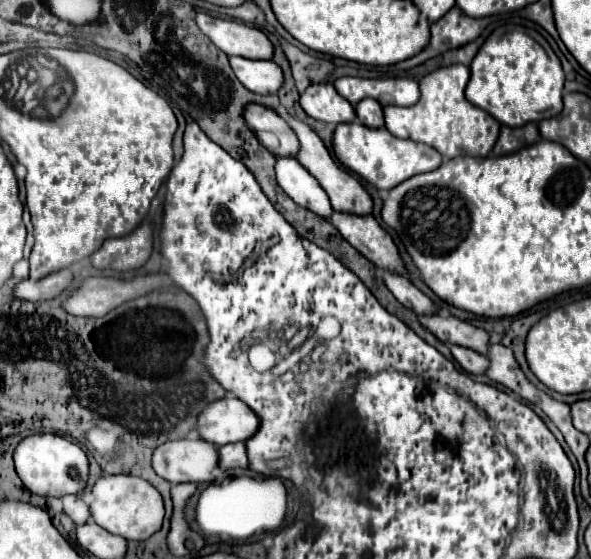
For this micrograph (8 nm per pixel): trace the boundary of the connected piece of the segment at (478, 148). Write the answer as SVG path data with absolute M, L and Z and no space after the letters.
M451 65L441 67L429 75L425 75L421 83L421 99L411 107L397 107L387 105L385 111L385 127L391 135L399 139L421 141L437 149L445 159L453 159L457 155L475 155L487 157L499 137L501 125L487 115L483 109L471 105L463 89L469 81L469 67L465 65Z

